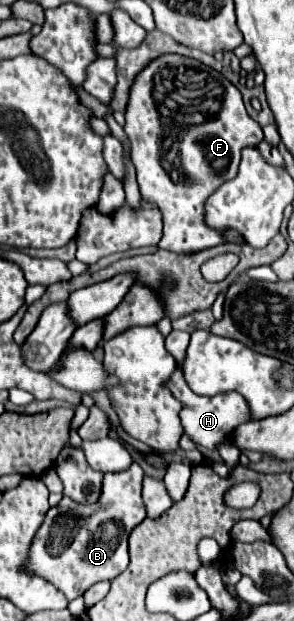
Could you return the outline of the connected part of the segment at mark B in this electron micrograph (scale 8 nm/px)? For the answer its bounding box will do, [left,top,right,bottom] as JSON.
[30,462,146,600]

